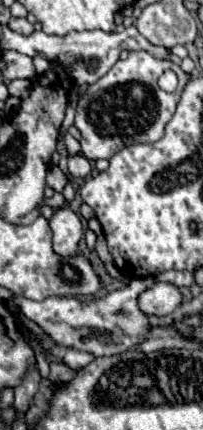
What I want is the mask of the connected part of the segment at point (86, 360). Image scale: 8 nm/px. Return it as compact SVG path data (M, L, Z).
M68 349L62 361L72 369L81 369L95 359L90 353L80 352L75 349Z

